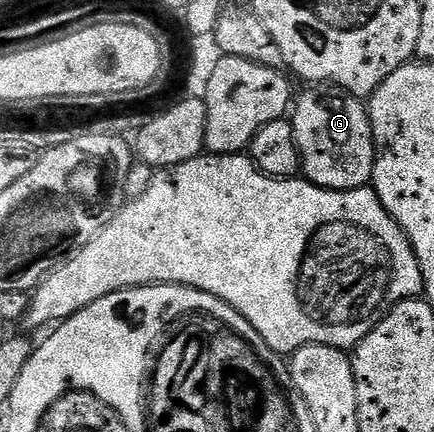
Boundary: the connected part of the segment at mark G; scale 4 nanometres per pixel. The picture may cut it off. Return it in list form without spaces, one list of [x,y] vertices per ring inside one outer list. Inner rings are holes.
[[[318,84],[313,88],[306,88],[302,95],[297,95],[292,106],[292,121],[294,123],[294,135],[298,151],[302,157],[301,173],[307,182],[314,182],[326,190],[359,190],[361,186],[367,185],[374,177],[374,137],[372,136],[372,124],[370,123],[370,112],[367,103],[361,98],[356,98],[352,94],[345,93],[337,88],[331,88],[326,84]]]

